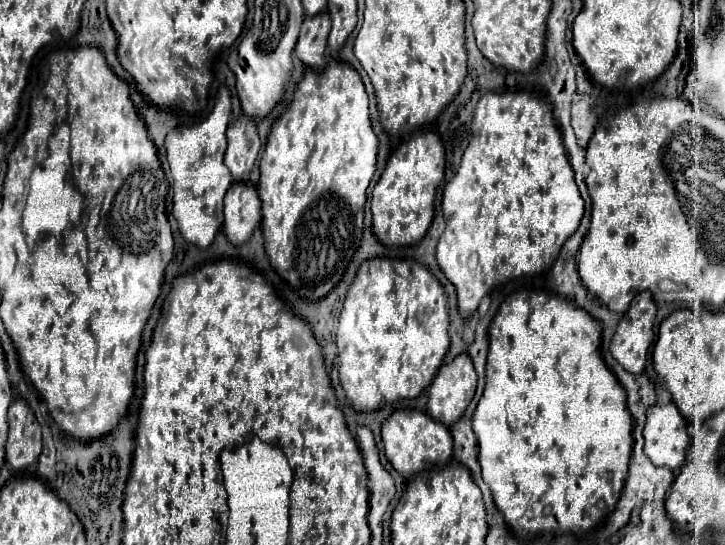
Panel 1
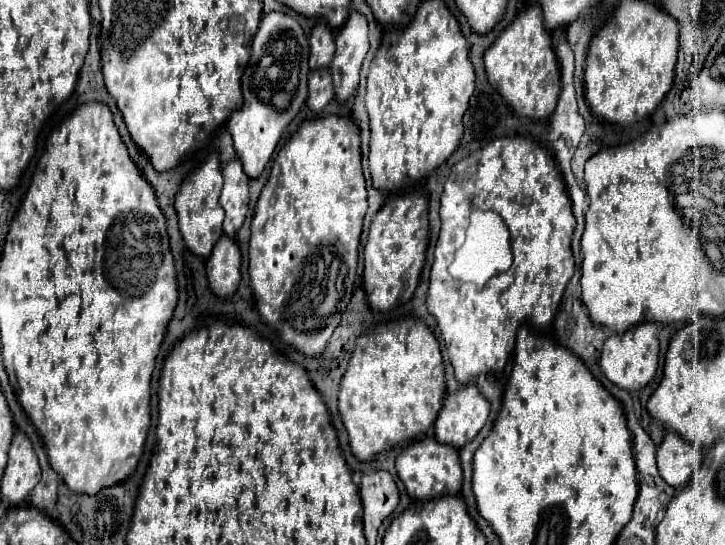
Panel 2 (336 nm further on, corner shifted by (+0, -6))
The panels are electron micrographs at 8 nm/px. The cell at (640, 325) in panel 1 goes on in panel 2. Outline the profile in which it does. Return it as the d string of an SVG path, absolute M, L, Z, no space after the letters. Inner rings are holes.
M640 323L622 335L612 335L612 339L607 339L603 345L599 365L602 373L622 389L638 391L648 385L658 369L658 325Z

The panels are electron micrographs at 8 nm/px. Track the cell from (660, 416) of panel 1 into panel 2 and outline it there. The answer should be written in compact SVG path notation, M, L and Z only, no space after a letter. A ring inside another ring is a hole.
M670 431L656 449L656 461L662 479L672 487L682 487L700 467L702 453L696 445L690 445L690 441L684 441L680 435Z

